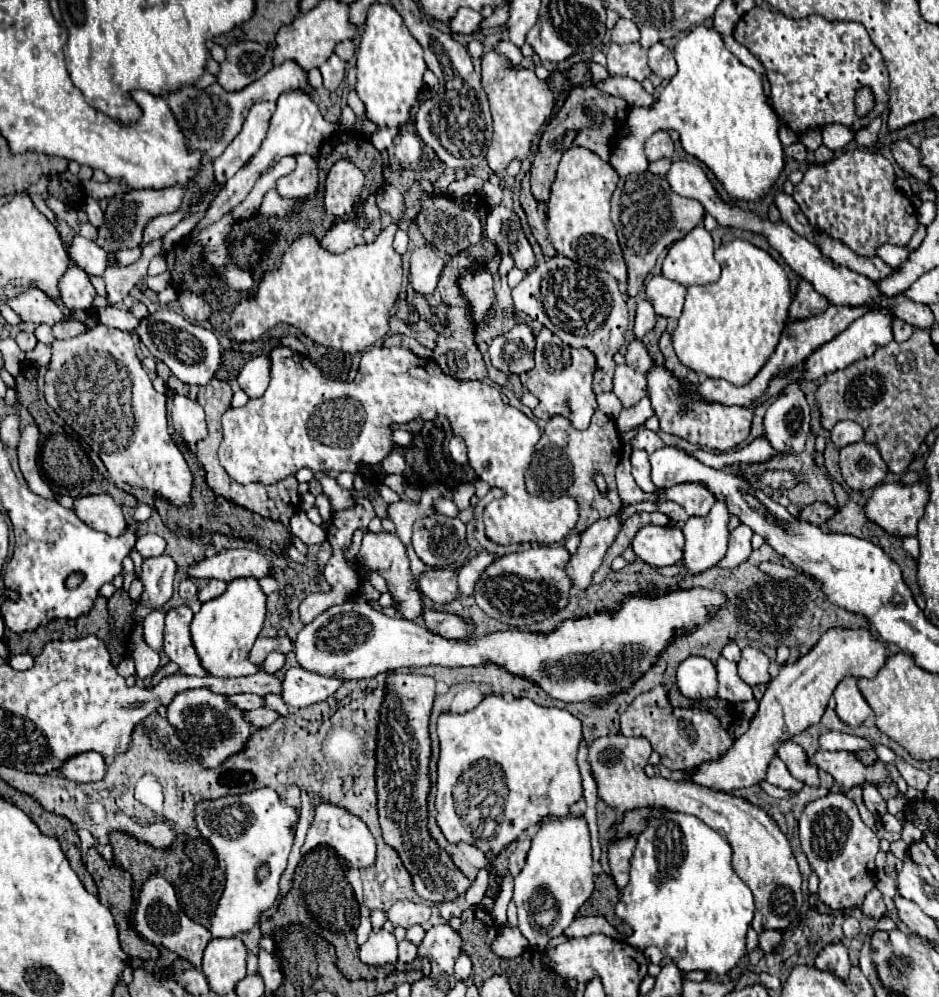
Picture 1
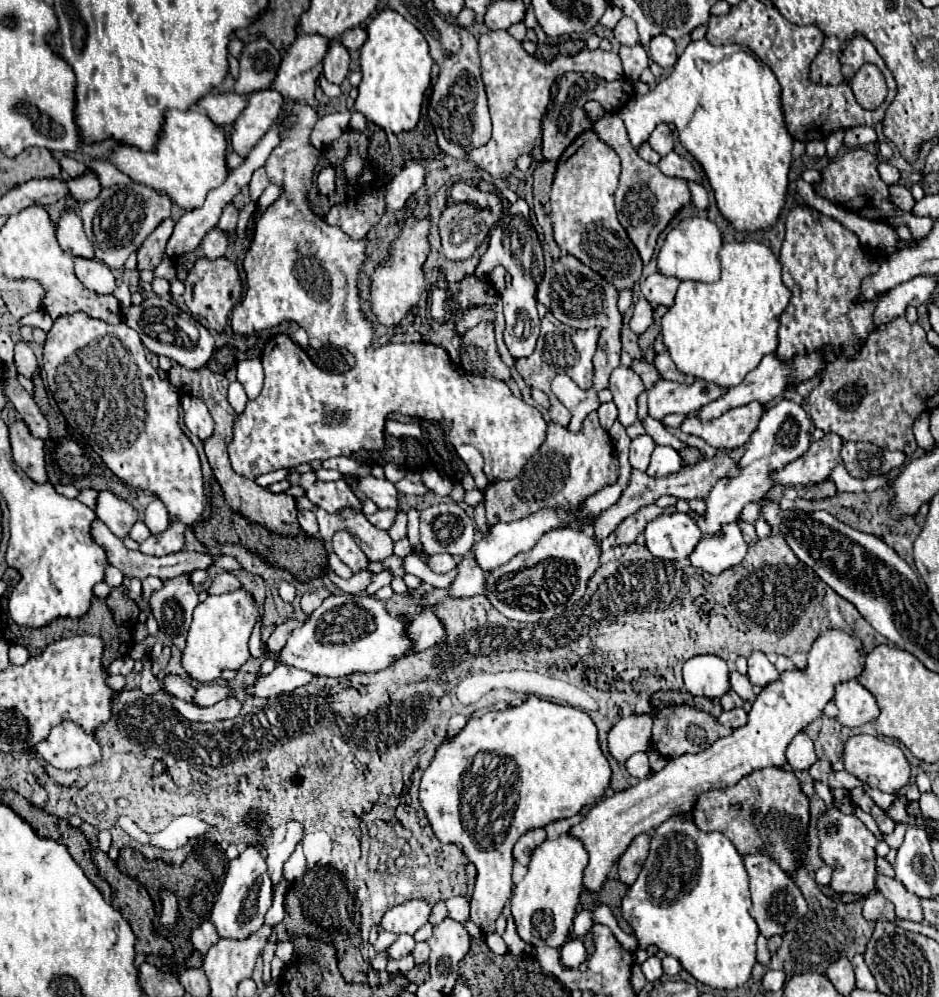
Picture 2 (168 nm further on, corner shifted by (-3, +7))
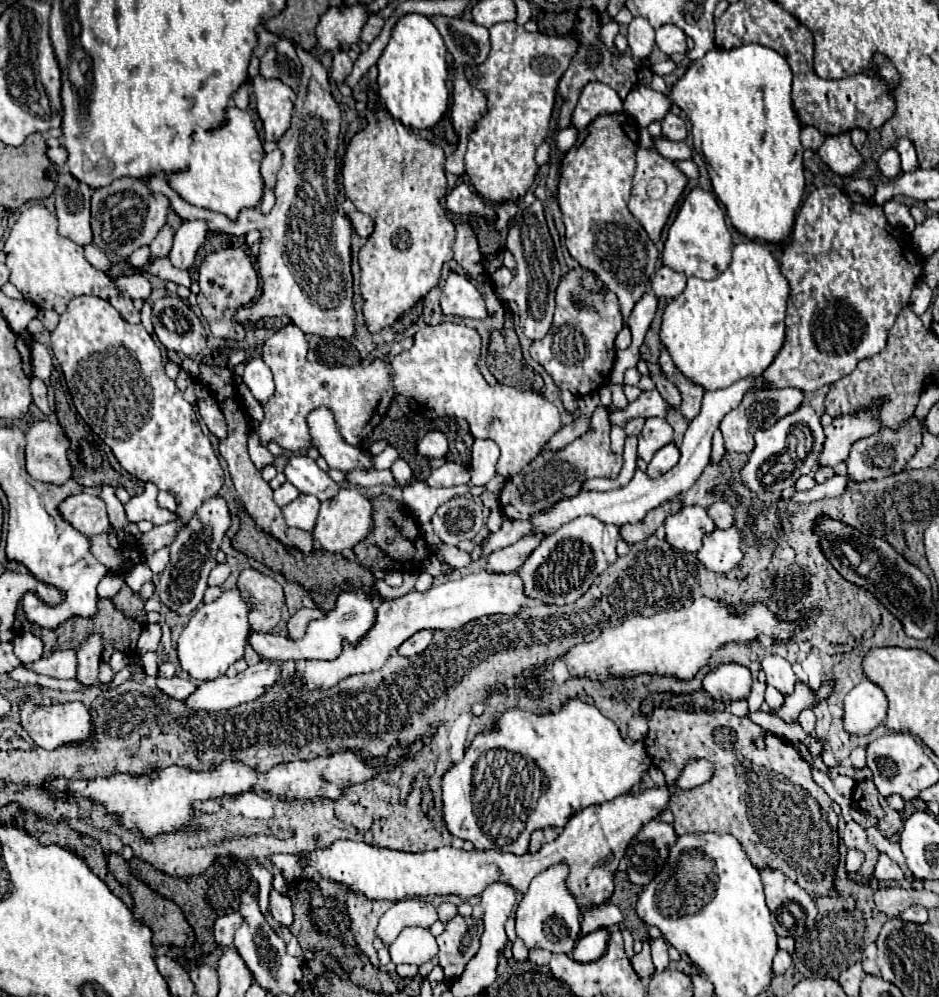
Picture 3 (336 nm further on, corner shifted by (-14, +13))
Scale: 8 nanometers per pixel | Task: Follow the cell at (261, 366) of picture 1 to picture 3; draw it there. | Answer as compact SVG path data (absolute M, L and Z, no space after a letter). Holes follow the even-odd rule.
M260 358L246 362L242 380L244 380L244 384L248 386L250 394L252 394L260 404L266 404L268 398L274 394L272 372L270 372L270 368L268 368Z

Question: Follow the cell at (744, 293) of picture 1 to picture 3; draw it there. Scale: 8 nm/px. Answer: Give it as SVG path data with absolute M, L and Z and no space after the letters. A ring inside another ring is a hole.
M756 240L742 242L734 246L730 268L722 272L718 278L714 280L702 280L696 276L688 278L684 292L664 308L660 340L666 346L668 354L672 356L676 368L690 382L710 392L728 388L742 378L760 376L772 364L774 356L778 354L778 348L782 348L784 336L782 316L786 316L788 294L790 288L784 276L780 274L780 264L772 256L772 252L762 242Z

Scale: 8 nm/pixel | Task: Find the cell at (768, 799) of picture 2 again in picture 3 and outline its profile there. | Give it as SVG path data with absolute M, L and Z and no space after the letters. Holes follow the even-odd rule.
M656 708L650 716L650 722L648 722L648 734L644 738L644 746L646 746L646 754L650 756L652 764L664 772L666 776L666 784L668 784L668 790L670 790L670 810L674 814L674 830L678 836L684 836L684 834L698 834L698 832L712 832L712 834L732 834L744 848L744 852L748 854L750 862L758 868L758 870L764 870L764 868L772 868L772 870L782 870L792 882L796 882L800 888L804 888L812 898L820 898L820 896L834 896L836 890L834 890L834 876L836 876L836 868L838 868L838 814L832 810L832 800L830 796L814 782L812 778L812 770L810 766L800 758L798 750L786 742L786 740L780 740L778 736L766 732L762 726L754 724L750 718L738 718L734 716L732 712L728 710L722 710L722 712L686 712L686 710L674 710L674 708ZM758 738L764 738L764 748L758 748L754 742ZM698 758L704 758L708 762L712 762L714 766L714 778L722 778L720 784L700 784L692 790L682 790L678 788L674 782L680 778L682 774L682 768L690 762L690 760L698 760Z

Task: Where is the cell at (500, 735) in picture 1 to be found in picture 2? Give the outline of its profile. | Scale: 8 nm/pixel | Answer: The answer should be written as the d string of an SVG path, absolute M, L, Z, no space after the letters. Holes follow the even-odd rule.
M529 696L521 706L489 710L479 718L469 718L465 728L441 742L431 766L425 770L419 788L421 806L435 830L435 836L447 844L459 844L477 868L477 884L471 898L471 916L483 934L495 930L495 920L511 896L511 850L527 830L543 828L555 820L571 818L583 806L595 804L609 788L611 768L599 750L597 728L587 712L561 706L537 696Z

